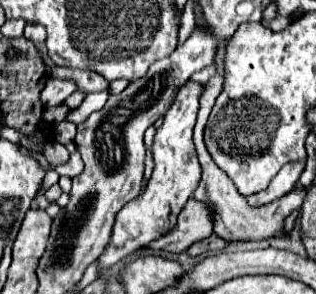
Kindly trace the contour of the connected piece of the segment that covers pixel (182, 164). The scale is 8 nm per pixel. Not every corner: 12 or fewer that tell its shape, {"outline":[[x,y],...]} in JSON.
{"outline":[[202,84],[156,130],[154,172],[118,214],[108,268],[174,228],[200,180],[192,144]]}

